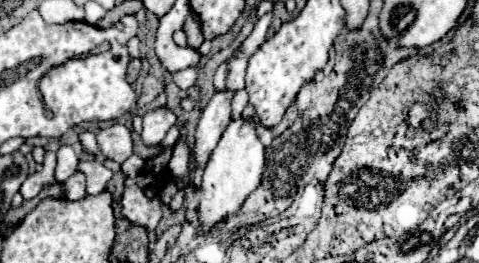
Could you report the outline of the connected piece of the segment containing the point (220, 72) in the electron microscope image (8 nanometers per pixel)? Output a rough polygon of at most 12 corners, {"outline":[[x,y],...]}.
{"outline":[[230,59],[220,65],[213,80],[215,91],[226,87],[226,73]]}

